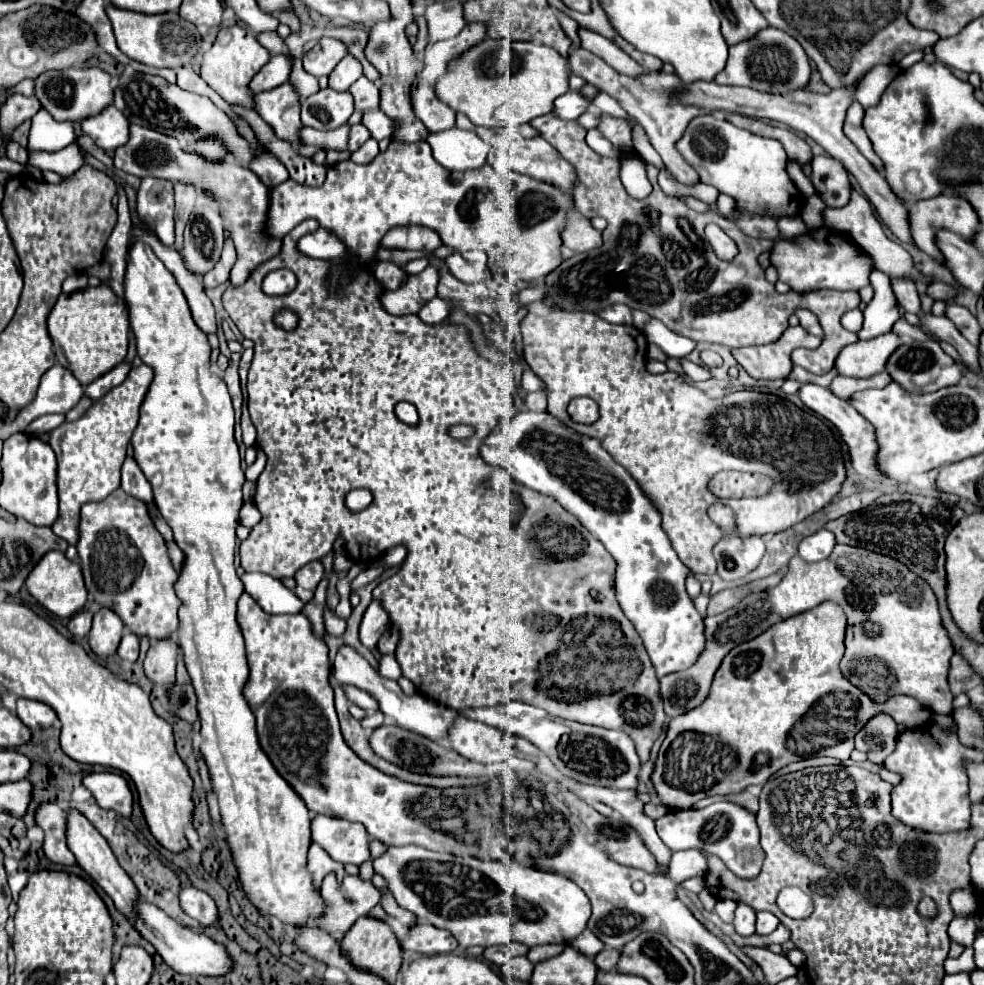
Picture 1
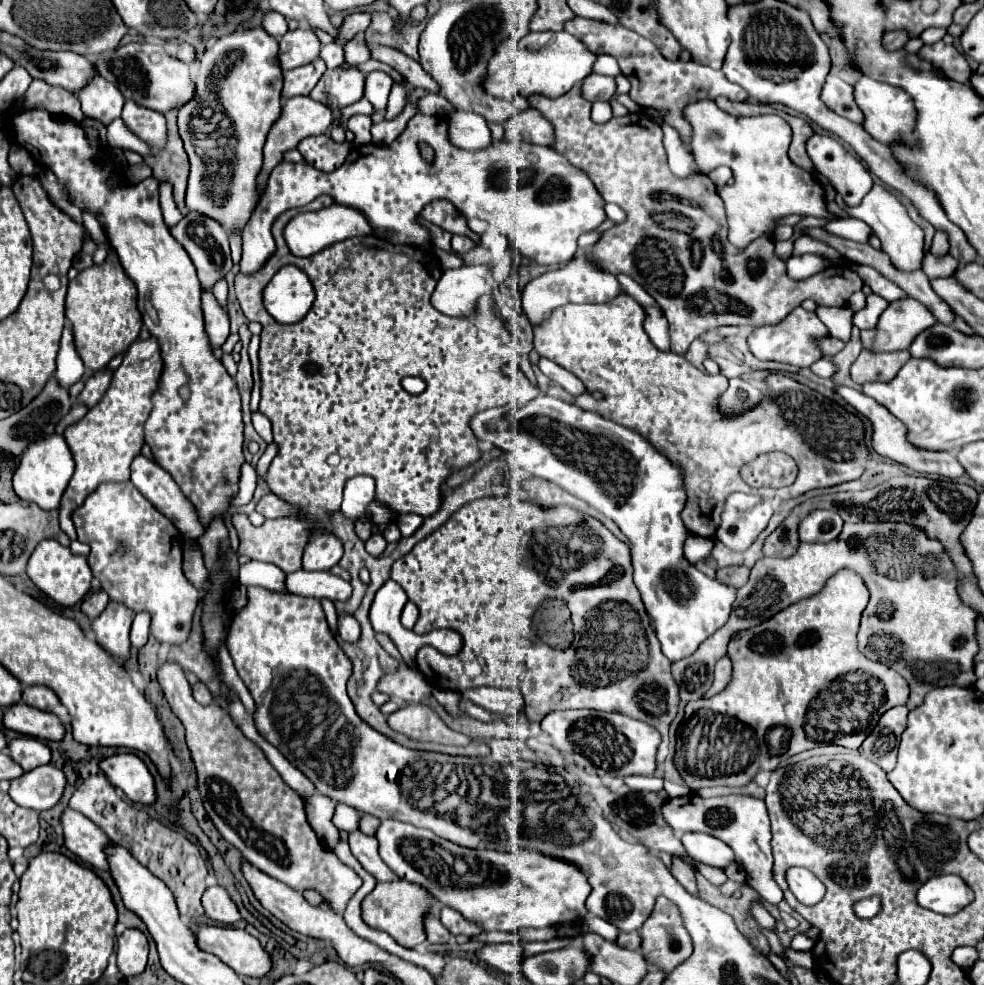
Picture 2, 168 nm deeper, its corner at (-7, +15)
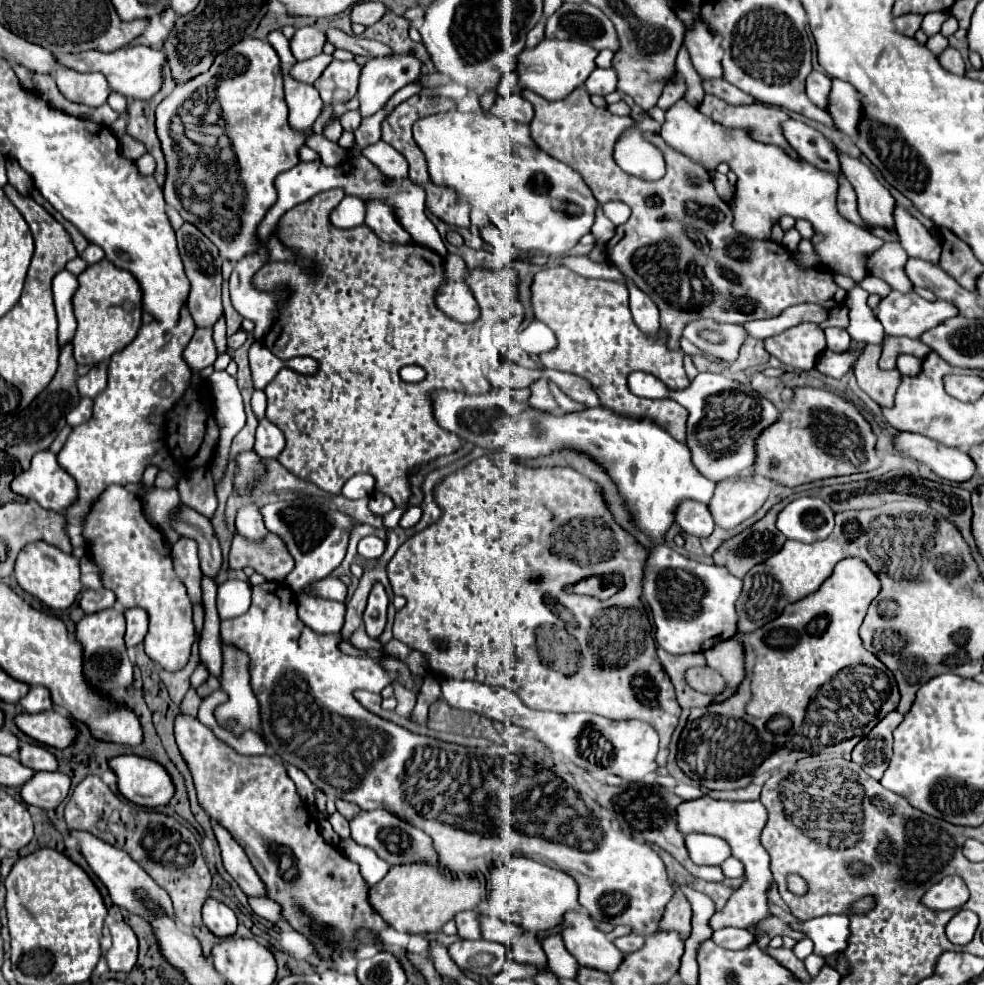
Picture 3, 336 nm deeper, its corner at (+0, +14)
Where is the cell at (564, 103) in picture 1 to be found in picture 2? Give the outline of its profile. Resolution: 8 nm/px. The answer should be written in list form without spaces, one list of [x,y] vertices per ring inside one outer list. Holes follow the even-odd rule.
[[[590,74],[584,78],[582,82],[582,94],[584,94],[584,100],[588,102],[606,102],[614,96],[616,92],[616,84],[614,84],[614,78],[610,76],[598,76],[598,74]]]

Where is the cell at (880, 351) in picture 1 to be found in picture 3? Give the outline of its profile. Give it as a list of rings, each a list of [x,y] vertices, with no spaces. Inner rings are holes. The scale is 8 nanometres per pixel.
[[[891,291],[889,297],[885,297],[879,303],[879,321],[885,329],[885,333],[895,335],[895,337],[921,337],[921,333],[933,329],[935,325],[939,325],[945,319],[951,319],[955,315],[959,315],[957,307],[949,301],[925,301],[923,297],[919,297],[917,293],[899,293],[899,291]]]

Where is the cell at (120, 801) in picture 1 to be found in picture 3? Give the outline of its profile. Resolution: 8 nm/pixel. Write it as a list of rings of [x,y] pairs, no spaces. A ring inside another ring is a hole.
[[[121,755],[109,761],[119,777],[119,791],[125,799],[141,807],[165,807],[175,795],[175,785],[167,769],[145,757]]]

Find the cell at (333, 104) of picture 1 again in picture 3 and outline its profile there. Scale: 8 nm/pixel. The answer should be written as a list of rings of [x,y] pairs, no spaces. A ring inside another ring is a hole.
[[[331,61],[331,65],[315,81],[315,89],[319,91],[323,103],[337,107],[355,97],[359,73],[361,67],[355,61]]]

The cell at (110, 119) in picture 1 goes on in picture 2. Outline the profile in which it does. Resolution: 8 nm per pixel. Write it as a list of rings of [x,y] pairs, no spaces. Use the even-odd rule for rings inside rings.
[[[96,76],[96,80],[92,80],[92,84],[88,84],[88,88],[78,94],[78,98],[82,102],[84,116],[98,120],[104,126],[120,118],[124,108],[124,96],[120,90],[114,84],[108,84],[108,80],[102,76]]]

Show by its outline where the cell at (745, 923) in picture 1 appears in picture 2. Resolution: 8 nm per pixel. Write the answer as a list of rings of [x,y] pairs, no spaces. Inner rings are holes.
[[[752,902],[752,916],[754,916],[754,920],[756,920],[764,930],[774,930],[776,920],[774,920],[774,916],[772,916],[760,902]]]

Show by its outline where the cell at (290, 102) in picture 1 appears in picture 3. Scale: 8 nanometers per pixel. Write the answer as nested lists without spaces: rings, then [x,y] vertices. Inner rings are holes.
[[[317,55],[317,57],[311,57],[307,61],[299,61],[295,67],[291,67],[289,73],[293,73],[293,77],[297,77],[297,81],[303,81],[303,83],[315,83],[321,73],[327,69],[327,65],[333,61],[333,55]]]

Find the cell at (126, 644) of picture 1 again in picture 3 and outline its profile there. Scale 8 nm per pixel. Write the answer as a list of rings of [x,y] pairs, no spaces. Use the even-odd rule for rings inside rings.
[[[133,607],[133,609],[125,609],[125,619],[127,619],[127,633],[125,633],[125,645],[127,647],[135,647],[139,645],[145,635],[147,635],[147,611]]]

